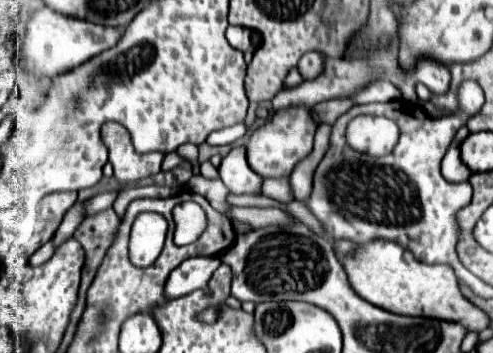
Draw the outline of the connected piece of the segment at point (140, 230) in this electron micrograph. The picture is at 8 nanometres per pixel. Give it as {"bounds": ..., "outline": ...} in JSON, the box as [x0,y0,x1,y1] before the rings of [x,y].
{"bounds":[130,213,166,267],"outline":[[[140,213],[130,233],[130,261],[136,267],[150,267],[162,251],[166,219],[158,213]]]}

